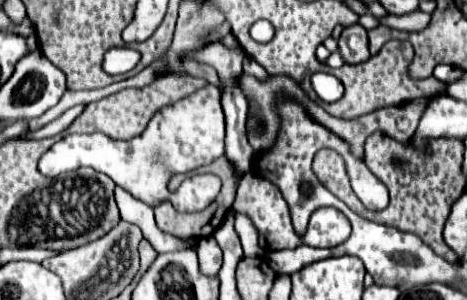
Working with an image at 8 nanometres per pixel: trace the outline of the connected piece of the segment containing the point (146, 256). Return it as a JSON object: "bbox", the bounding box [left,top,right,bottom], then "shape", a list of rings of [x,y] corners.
{"bbox":[138,241,158,273],"shape":[[[142,241],[140,243],[140,271],[138,273],[144,273],[150,267],[150,263],[154,261],[156,255],[158,253],[152,249],[152,245],[148,241]]]}

